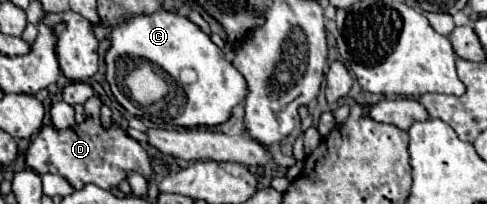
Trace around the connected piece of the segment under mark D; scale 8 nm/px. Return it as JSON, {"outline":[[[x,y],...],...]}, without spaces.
{"outline":[[[91,96],[85,102],[85,122],[75,124],[63,132],[57,132],[51,124],[43,126],[35,140],[29,144],[27,150],[27,164],[37,172],[53,172],[65,176],[73,188],[83,188],[87,182],[93,182],[101,188],[117,188],[121,180],[125,180],[127,172],[139,172],[145,178],[151,176],[151,162],[143,146],[129,138],[119,126],[113,124],[111,130],[105,130],[99,120],[101,100],[99,96]]]}

